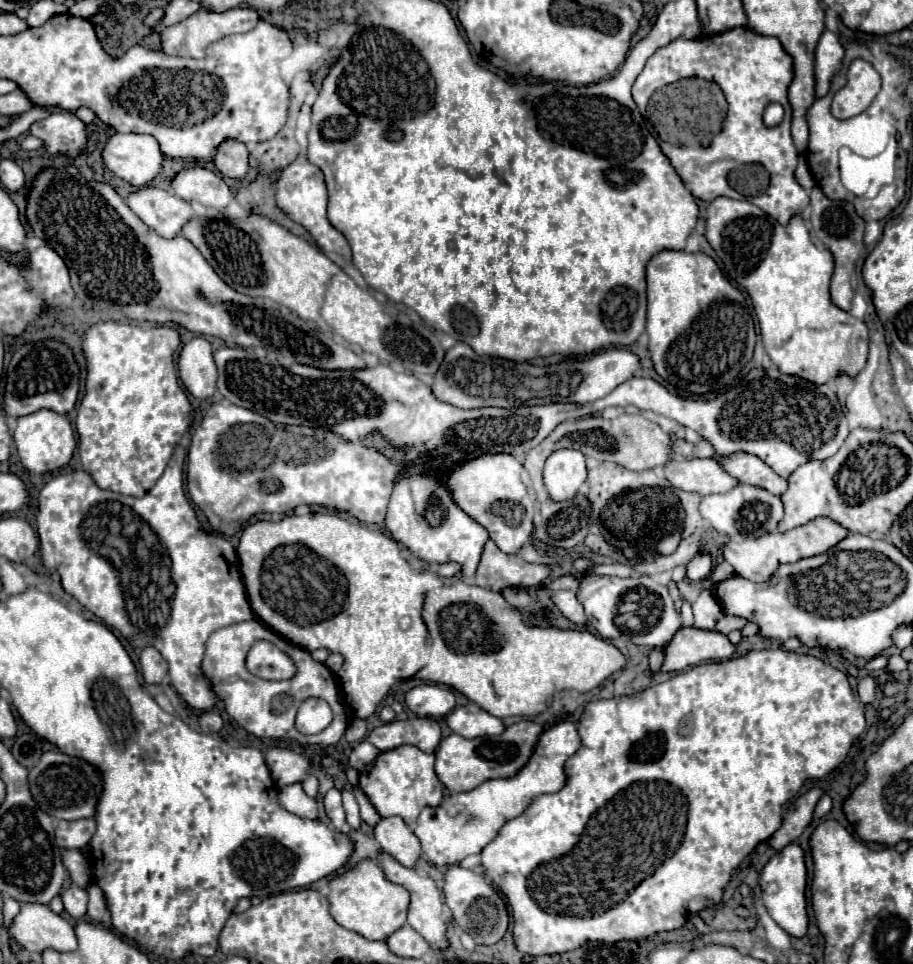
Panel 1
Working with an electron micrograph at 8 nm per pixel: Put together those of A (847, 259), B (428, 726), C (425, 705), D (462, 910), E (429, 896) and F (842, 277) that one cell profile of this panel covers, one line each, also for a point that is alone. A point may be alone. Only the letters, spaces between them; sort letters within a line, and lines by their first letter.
A F
B
C
D
E

